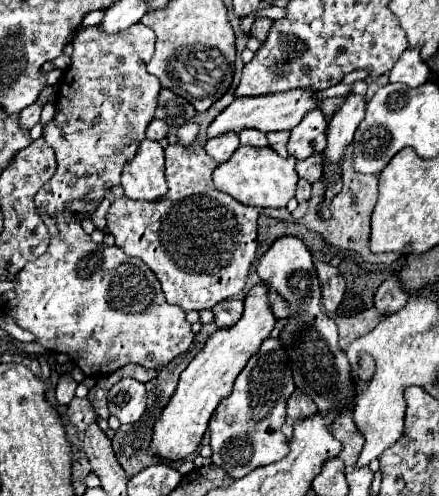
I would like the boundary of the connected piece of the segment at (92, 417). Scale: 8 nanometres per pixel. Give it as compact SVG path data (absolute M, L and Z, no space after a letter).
M75 397L67 407L67 417L79 431L85 431L87 425L97 421L97 413L95 413L89 397L85 397L85 399Z

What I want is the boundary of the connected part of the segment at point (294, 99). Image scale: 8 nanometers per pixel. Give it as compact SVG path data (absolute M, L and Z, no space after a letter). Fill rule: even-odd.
M295 89L287 93L271 93L263 97L237 97L209 127L209 137L223 135L227 131L241 133L243 129L259 129L259 131L289 131L313 109L319 109L321 101L315 99L313 89Z

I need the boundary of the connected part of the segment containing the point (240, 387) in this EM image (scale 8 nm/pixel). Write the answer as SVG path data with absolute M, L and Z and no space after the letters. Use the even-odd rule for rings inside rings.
M277 337L263 341L259 353L249 359L235 379L231 395L219 403L209 421L213 463L227 469L233 479L241 479L257 467L271 465L283 459L289 451L281 425L285 421L285 403L295 391L295 383L287 361L271 361L271 353L277 349L281 349L281 341Z

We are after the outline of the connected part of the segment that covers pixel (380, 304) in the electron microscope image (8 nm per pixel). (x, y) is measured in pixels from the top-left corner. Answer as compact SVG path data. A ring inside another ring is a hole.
M393 275L381 283L381 287L375 293L375 307L381 313L395 313L407 303L409 293L403 289L399 275Z

